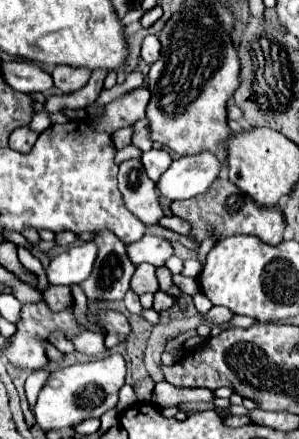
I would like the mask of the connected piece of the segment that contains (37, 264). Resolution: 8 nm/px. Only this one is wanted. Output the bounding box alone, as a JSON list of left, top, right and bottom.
[17,246,49,292]

